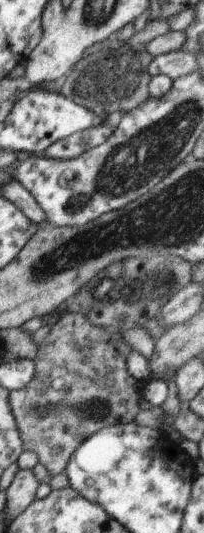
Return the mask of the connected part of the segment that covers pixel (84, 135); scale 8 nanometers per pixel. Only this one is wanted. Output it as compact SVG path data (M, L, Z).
M106 122L103 125L95 125L91 129L87 128L55 141L46 149L45 156L51 159L77 158L83 155L84 151L105 143L112 133L113 129Z

